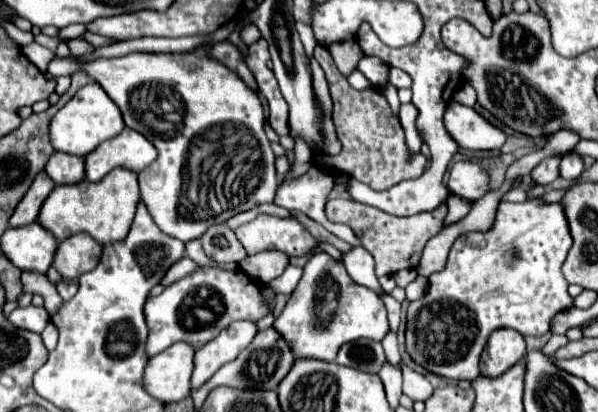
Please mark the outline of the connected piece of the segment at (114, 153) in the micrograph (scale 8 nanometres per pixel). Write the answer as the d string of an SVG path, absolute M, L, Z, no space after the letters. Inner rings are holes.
M125 127L117 137L103 141L93 153L85 157L85 171L89 181L103 179L115 167L141 171L157 157L157 149L137 131Z

